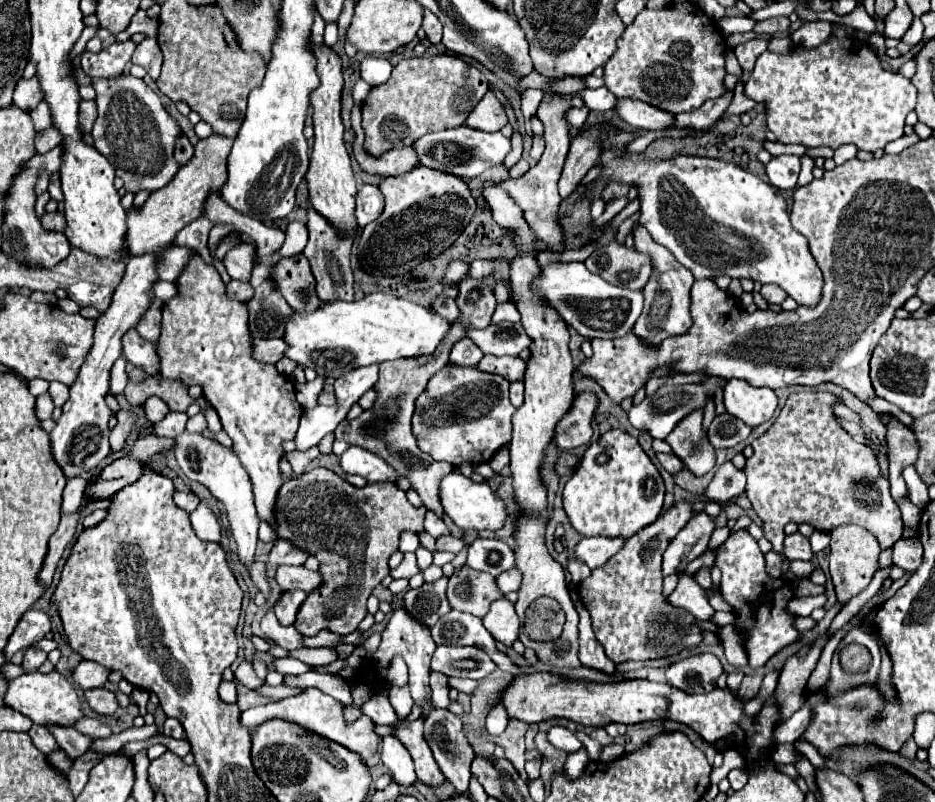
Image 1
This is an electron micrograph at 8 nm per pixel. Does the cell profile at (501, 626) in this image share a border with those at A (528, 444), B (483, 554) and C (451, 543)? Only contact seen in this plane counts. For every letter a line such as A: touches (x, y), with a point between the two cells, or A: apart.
A: touches (516, 613)
B: apart
C: apart

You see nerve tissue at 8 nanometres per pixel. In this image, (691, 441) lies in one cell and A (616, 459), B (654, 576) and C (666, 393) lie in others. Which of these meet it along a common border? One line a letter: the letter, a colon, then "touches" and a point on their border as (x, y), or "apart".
A: apart
B: apart
C: touches (680, 420)

